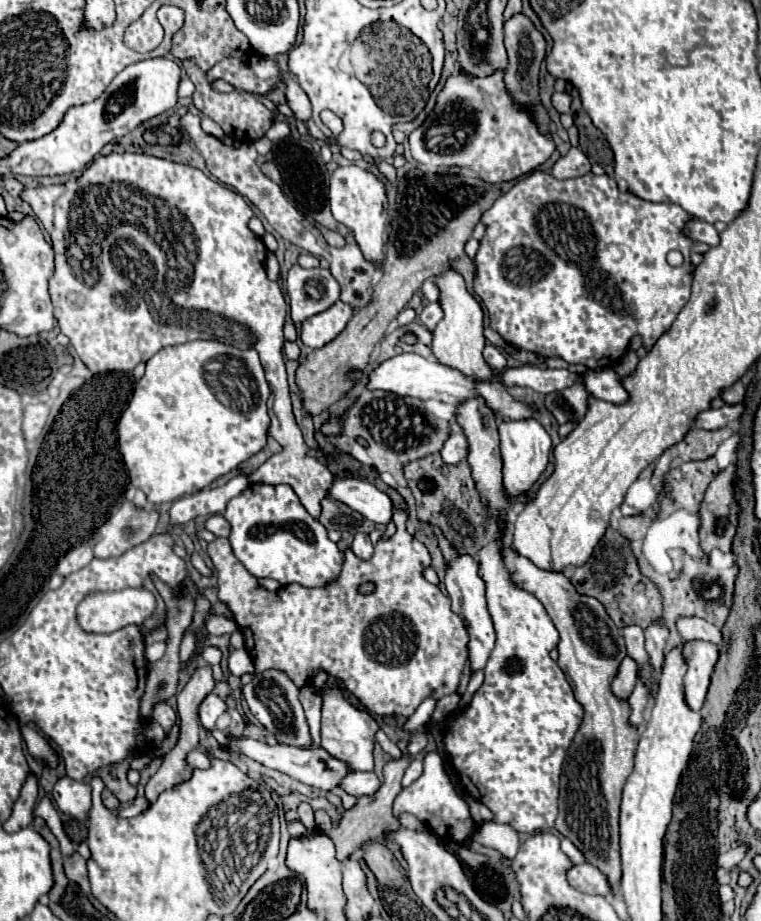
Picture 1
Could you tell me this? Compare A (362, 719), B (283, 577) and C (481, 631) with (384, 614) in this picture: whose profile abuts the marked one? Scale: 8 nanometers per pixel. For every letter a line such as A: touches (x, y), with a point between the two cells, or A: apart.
A: touches (363, 708)
B: touches (321, 585)
C: touches (464, 625)

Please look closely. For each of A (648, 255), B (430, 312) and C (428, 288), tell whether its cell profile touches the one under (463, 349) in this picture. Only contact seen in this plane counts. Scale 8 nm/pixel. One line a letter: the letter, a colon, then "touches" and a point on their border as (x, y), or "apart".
A: touches (479, 301)
B: touches (442, 316)
C: touches (438, 288)

